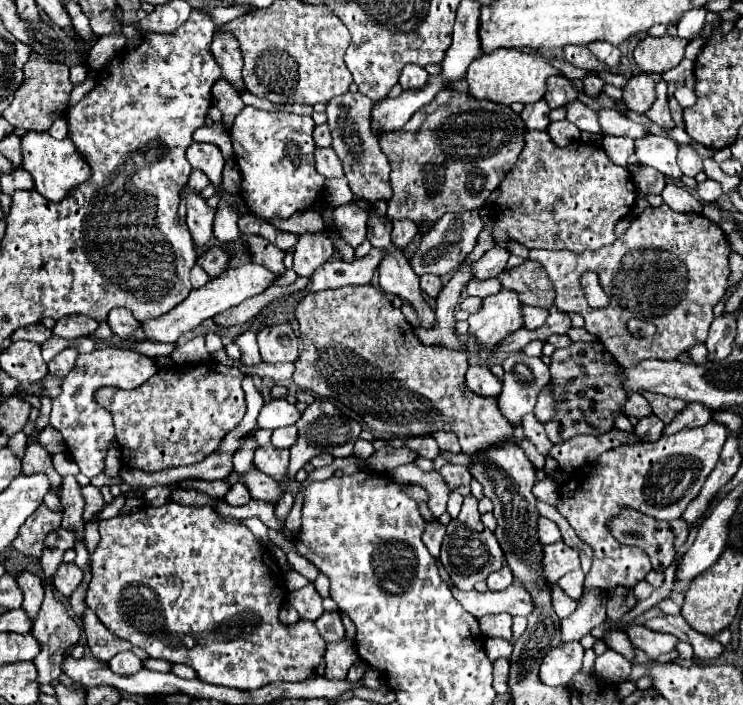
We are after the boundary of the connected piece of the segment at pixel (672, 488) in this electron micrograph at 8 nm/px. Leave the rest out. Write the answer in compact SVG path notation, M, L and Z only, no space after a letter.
M711 420L705 426L681 430L673 436L661 436L655 442L643 442L605 452L601 458L597 458L597 462L577 470L585 474L571 474L563 482L559 488L557 510L575 528L577 536L593 548L593 564L585 578L585 590L597 588L609 592L617 586L633 588L651 572L649 556L641 548L625 546L613 540L613 534L607 528L607 520L625 508L663 516L663 520L679 518L687 504L699 496L701 486L719 460L725 438L727 428Z

